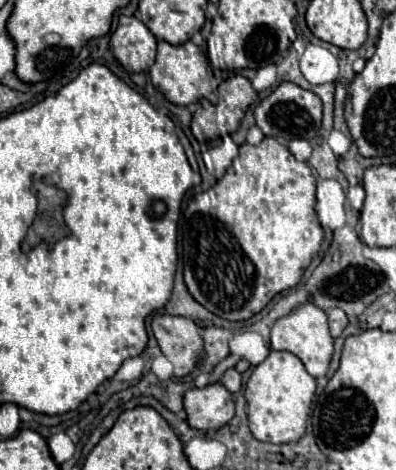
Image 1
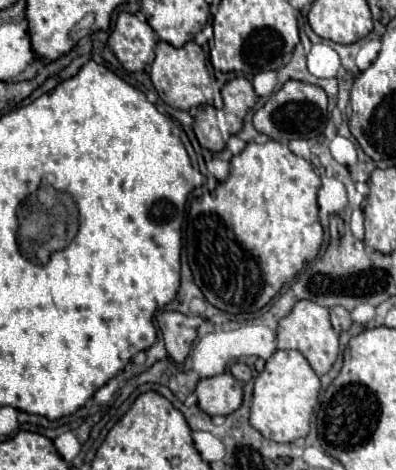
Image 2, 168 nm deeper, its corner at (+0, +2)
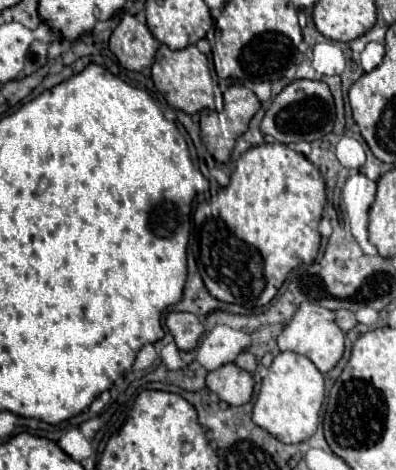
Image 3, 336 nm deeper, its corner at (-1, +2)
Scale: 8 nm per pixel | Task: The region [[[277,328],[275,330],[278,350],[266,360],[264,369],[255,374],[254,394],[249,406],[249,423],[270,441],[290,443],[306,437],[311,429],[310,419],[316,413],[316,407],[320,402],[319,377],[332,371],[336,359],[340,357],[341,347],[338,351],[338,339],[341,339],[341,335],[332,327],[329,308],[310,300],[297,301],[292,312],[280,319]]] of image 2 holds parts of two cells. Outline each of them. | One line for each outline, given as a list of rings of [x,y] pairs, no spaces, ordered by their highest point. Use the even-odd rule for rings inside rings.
[[[310,300],[297,301],[292,312],[280,319],[277,328],[278,350],[299,351],[319,377],[332,371],[336,359],[341,355],[341,347],[338,351],[338,339],[341,339],[341,335],[332,327],[329,308]]]
[[[277,350],[266,360],[265,367],[255,374],[254,394],[249,406],[249,423],[263,437],[278,443],[290,443],[308,435],[310,419],[320,402],[321,381],[302,353],[295,350]]]

